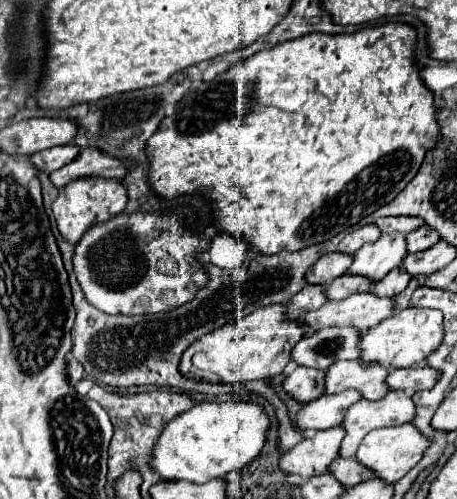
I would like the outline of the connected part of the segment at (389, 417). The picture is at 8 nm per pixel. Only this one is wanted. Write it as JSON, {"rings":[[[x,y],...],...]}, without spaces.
{"rings":[[[388,391],[384,399],[376,403],[368,403],[366,399],[356,401],[354,405],[348,407],[342,421],[346,435],[340,445],[340,457],[352,457],[360,441],[370,431],[380,429],[380,427],[410,423],[414,415],[416,415],[414,401],[402,391]]]}

